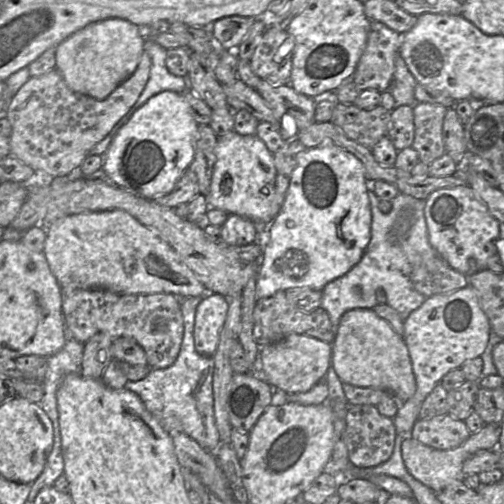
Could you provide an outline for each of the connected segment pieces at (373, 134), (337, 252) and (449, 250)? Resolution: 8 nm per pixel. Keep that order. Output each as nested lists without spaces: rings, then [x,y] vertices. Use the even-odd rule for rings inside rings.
[[[337,103],[330,122],[341,128],[349,139],[371,150],[388,135],[390,120],[391,111],[381,105],[361,109],[354,104]]]
[[[334,143],[307,148],[298,154],[284,203],[269,225],[269,239],[258,263],[256,301],[291,288],[322,290],[360,262],[371,239],[372,212],[362,162]]]
[[[467,184],[431,193],[425,200],[425,218],[431,246],[453,269],[467,277],[487,269],[488,260],[498,252],[499,222]]]

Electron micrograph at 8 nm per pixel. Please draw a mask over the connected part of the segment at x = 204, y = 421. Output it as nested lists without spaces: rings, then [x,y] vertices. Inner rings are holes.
[[[201,296],[180,298],[184,333],[176,361],[164,369],[151,369],[147,376],[141,380],[128,380],[124,388],[140,397],[146,409],[171,437],[178,433],[185,433],[203,449],[215,453],[222,442],[215,422],[214,359],[213,357],[200,355],[194,345],[195,313],[202,299]]]

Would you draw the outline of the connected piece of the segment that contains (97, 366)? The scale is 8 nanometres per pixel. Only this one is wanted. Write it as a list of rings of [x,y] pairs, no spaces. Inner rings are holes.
[[[104,332],[93,335],[83,348],[81,375],[88,378],[101,378],[107,365],[113,359],[111,345],[113,339]]]

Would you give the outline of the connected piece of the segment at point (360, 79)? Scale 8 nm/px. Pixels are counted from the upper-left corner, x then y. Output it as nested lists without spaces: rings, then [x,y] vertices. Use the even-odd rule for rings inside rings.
[[[370,20],[367,43],[351,78],[359,91],[374,89],[380,93],[387,92],[402,36],[382,22]]]

